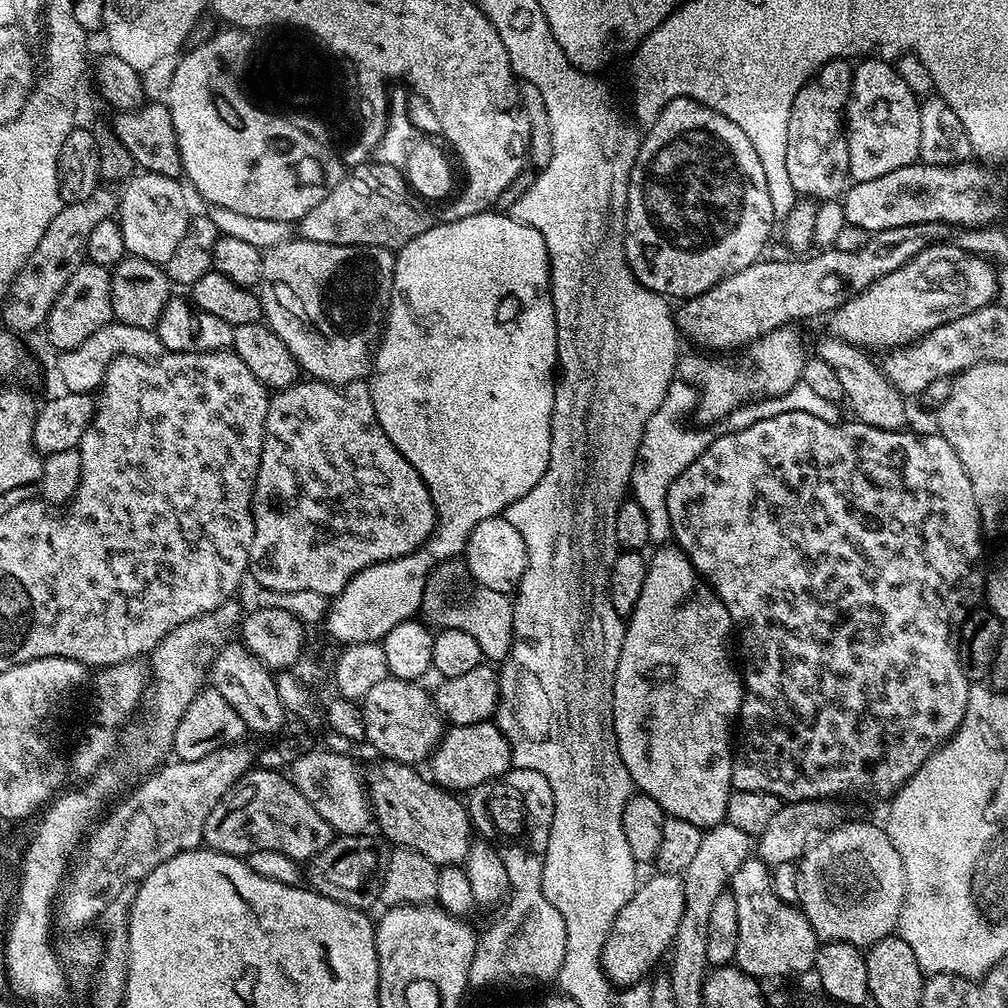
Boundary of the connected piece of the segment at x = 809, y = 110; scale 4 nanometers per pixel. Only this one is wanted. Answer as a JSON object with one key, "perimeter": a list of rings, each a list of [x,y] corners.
{"perimeter":[[[851,59],[826,62],[801,86],[790,106],[786,126],[786,171],[790,174],[792,188],[801,197],[816,202],[834,200],[849,183],[850,154],[847,135],[842,131],[842,117],[852,93],[853,71]]]}

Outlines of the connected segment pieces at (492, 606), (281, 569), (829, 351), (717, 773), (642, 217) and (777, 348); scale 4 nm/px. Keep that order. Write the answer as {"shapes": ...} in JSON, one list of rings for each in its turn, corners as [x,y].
{"shapes":[[[[445,562],[429,575],[428,584],[424,588],[423,619],[437,629],[457,628],[458,630],[466,630],[466,634],[470,634],[474,638],[474,642],[478,642],[485,661],[503,662],[512,645],[513,597],[503,592],[477,587],[476,593],[469,600],[464,600],[461,604],[448,604],[448,596],[444,591],[448,588],[447,580],[462,572],[461,565],[457,564],[456,562]]],[[[304,378],[291,384],[289,388],[281,388],[271,393],[266,410],[262,458],[256,475],[256,495],[252,498],[252,515],[256,518],[256,525],[248,555],[251,579],[253,576],[261,584],[261,589],[269,592],[303,592],[325,598],[339,596],[341,590],[363,568],[368,568],[371,564],[381,564],[383,560],[397,560],[418,551],[438,527],[436,507],[430,498],[428,487],[422,482],[418,470],[414,470],[414,466],[410,466],[410,462],[402,458],[394,442],[386,438],[386,430],[382,430],[376,417],[372,389],[364,380],[355,380],[349,384],[328,384],[324,380]]],[[[827,338],[817,346],[815,355],[821,360],[830,362],[834,366],[834,374],[838,374],[839,381],[842,382],[844,400],[848,408],[853,412],[855,419],[862,424],[869,424],[882,430],[899,432],[905,427],[908,420],[908,408],[905,397],[892,385],[884,376],[883,369],[872,362],[865,349],[852,344],[845,343],[844,340]]],[[[660,546],[656,553],[653,556],[650,556],[648,560],[648,569],[646,570],[646,582],[642,582],[642,595],[638,597],[638,606],[634,606],[631,616],[627,617],[626,627],[624,629],[624,641],[622,642],[622,654],[618,658],[618,670],[616,671],[616,677],[614,678],[614,730],[616,731],[616,741],[618,742],[618,750],[620,751],[620,757],[622,762],[626,766],[626,770],[632,776],[633,785],[643,795],[654,798],[663,806],[665,813],[668,816],[677,816],[682,818],[686,822],[694,822],[694,826],[698,826],[701,830],[707,830],[709,828],[716,827],[717,824],[725,823],[726,820],[726,806],[728,805],[728,796],[733,792],[732,787],[732,758],[734,755],[734,728],[732,732],[732,719],[739,717],[742,712],[742,705],[744,703],[744,697],[746,695],[744,690],[744,685],[742,683],[741,673],[738,671],[737,665],[736,668],[732,665],[732,660],[728,657],[728,635],[733,635],[734,625],[730,614],[726,610],[726,606],[723,604],[720,599],[716,597],[715,592],[712,591],[711,587],[702,579],[699,572],[696,571],[695,566],[689,562],[688,556],[685,552],[681,550],[679,546],[671,546],[672,548],[664,548],[668,546]]],[[[687,96],[671,100],[658,114],[656,121],[643,133],[640,152],[628,179],[628,208],[624,211],[624,256],[628,260],[628,267],[636,275],[637,282],[665,298],[687,298],[702,294],[719,280],[725,280],[730,274],[738,274],[738,270],[746,270],[746,266],[761,259],[763,252],[760,251],[772,232],[772,223],[774,217],[770,190],[766,190],[766,173],[762,171],[762,162],[758,162],[758,154],[754,154],[754,146],[750,146],[750,138],[746,138],[746,134],[742,134],[742,129],[734,126],[730,118],[718,114],[713,108],[707,108],[706,105]]],[[[781,326],[764,333],[751,345],[752,365],[749,368],[735,368],[732,364],[723,364],[720,360],[711,360],[711,355],[684,356],[678,360],[678,376],[685,384],[692,385],[698,395],[695,413],[701,425],[723,421],[729,413],[741,404],[749,403],[766,396],[781,396],[786,390],[801,383],[800,375],[806,359],[806,353],[792,341],[791,327]]]]}

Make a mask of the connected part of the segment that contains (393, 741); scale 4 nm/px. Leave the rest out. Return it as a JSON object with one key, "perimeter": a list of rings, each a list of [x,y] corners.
{"perimeter":[[[389,678],[370,686],[364,695],[364,734],[367,743],[372,743],[386,760],[397,760],[400,764],[419,765],[419,760],[427,761],[432,749],[440,743],[446,731],[445,721],[436,709],[433,697],[416,682]]]}

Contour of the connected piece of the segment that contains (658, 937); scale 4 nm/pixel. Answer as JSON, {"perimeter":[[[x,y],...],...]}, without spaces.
{"perimeter":[[[670,872],[655,874],[641,883],[635,894],[622,906],[618,918],[614,918],[604,949],[600,952],[600,967],[616,986],[631,986],[641,983],[644,975],[660,960],[660,955],[672,947],[684,909],[684,881]]]}

